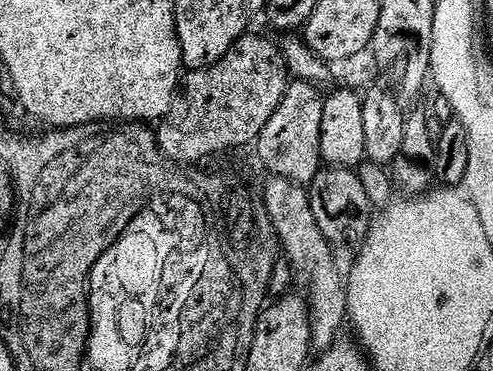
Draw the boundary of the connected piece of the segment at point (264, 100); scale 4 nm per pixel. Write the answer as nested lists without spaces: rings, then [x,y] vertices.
[[[246,34],[213,66],[208,66],[206,69],[188,71],[186,73],[178,93],[181,102],[179,102],[177,110],[173,112],[173,117],[169,118],[169,124],[163,126],[163,130],[161,130],[161,140],[163,140],[163,144],[160,149],[164,151],[166,159],[177,164],[189,164],[185,162],[199,162],[209,156],[211,156],[211,158],[218,157],[219,153],[221,153],[221,148],[227,148],[227,146],[233,146],[233,144],[239,144],[239,142],[245,142],[245,140],[251,140],[256,143],[257,139],[259,139],[262,134],[263,128],[270,122],[271,116],[278,110],[278,106],[282,104],[282,100],[285,98],[290,82],[291,74],[287,69],[287,58],[284,51],[280,50],[275,43],[267,38]]]

